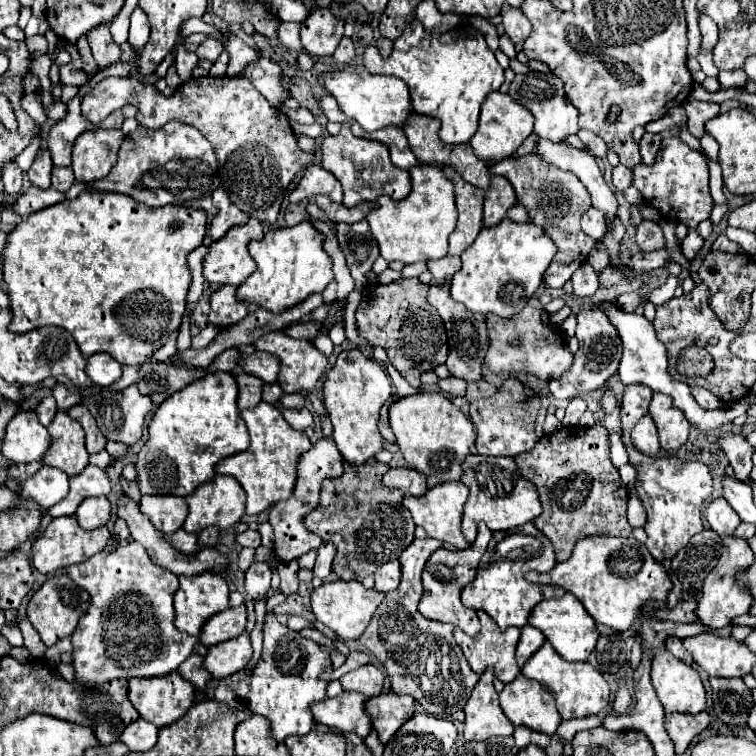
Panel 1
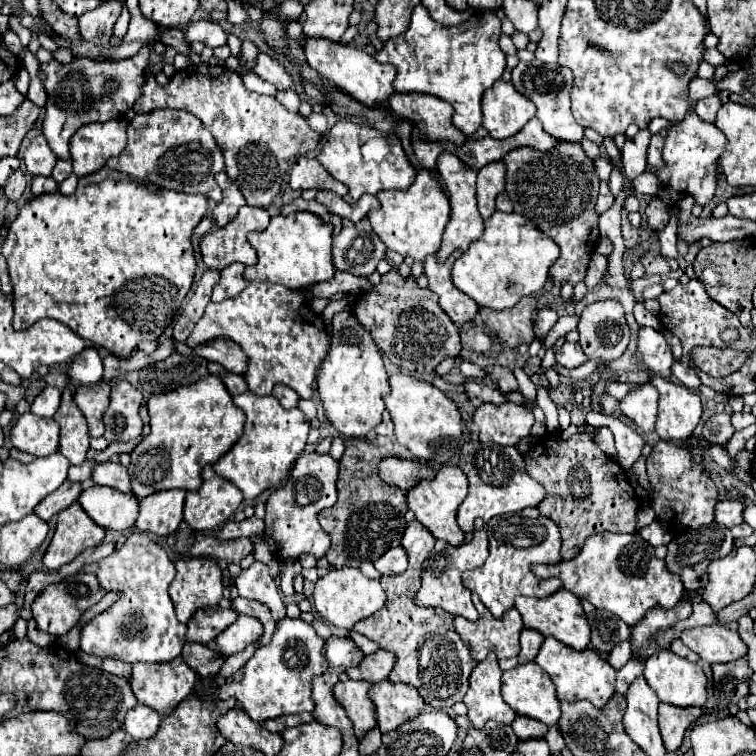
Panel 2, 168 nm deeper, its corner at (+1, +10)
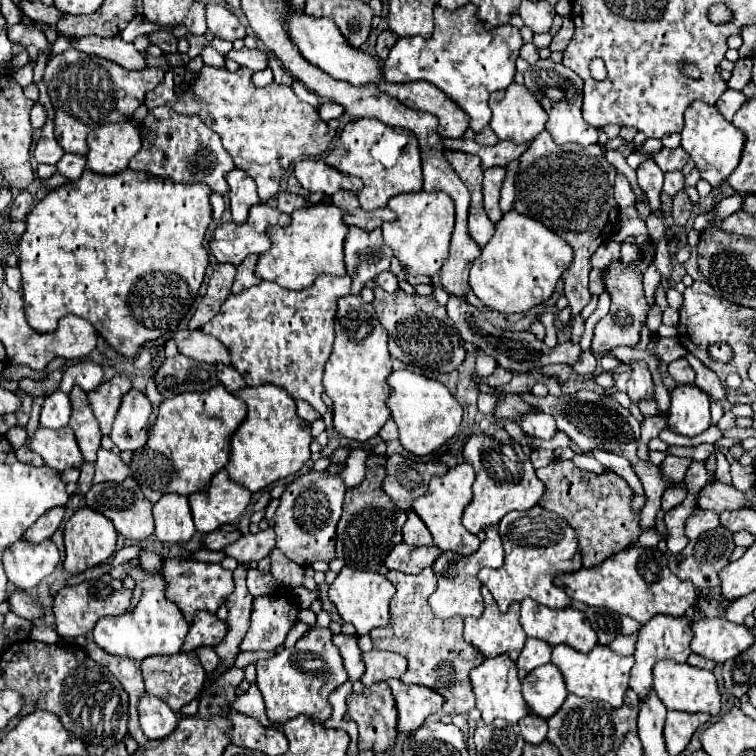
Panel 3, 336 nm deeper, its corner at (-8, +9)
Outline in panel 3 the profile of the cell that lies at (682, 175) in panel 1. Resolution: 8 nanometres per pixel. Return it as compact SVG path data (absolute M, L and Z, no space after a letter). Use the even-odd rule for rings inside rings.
M694 100L686 114L684 114L684 130L682 130L682 148L690 154L696 168L700 168L700 174L706 182L712 186L718 186L726 180L726 176L738 166L740 152L744 148L744 132L738 130L732 122L722 118L720 110L716 106L710 106L702 100Z

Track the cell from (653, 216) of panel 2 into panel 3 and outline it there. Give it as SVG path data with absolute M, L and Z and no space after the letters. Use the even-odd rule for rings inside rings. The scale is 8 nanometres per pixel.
M680 190L674 196L674 208L672 208L672 218L674 218L676 226L686 226L686 222L692 216L692 210L694 210L694 204L690 202L686 190Z

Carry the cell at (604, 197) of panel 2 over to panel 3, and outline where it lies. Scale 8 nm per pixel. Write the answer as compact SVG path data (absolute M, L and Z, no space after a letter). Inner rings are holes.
M618 174L616 176L616 184L614 184L614 198L618 202L620 208L626 208L626 206L634 206L636 204L636 194L628 182L628 178L624 174Z

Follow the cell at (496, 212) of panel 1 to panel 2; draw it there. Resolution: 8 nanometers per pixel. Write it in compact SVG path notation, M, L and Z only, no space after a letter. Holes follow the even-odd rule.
M491 161L477 171L477 205L483 219L495 211L495 197L505 191L505 165Z

